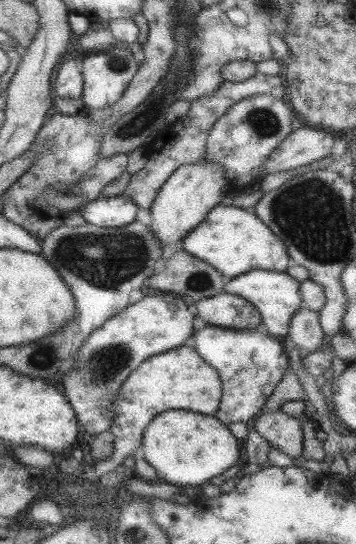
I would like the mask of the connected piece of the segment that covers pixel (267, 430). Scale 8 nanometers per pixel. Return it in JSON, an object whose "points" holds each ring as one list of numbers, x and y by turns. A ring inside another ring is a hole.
{"points":[[283,412,259,414,251,423,254,429,262,436,271,448,289,455,294,459,302,457,303,431,299,418,292,418]]}

